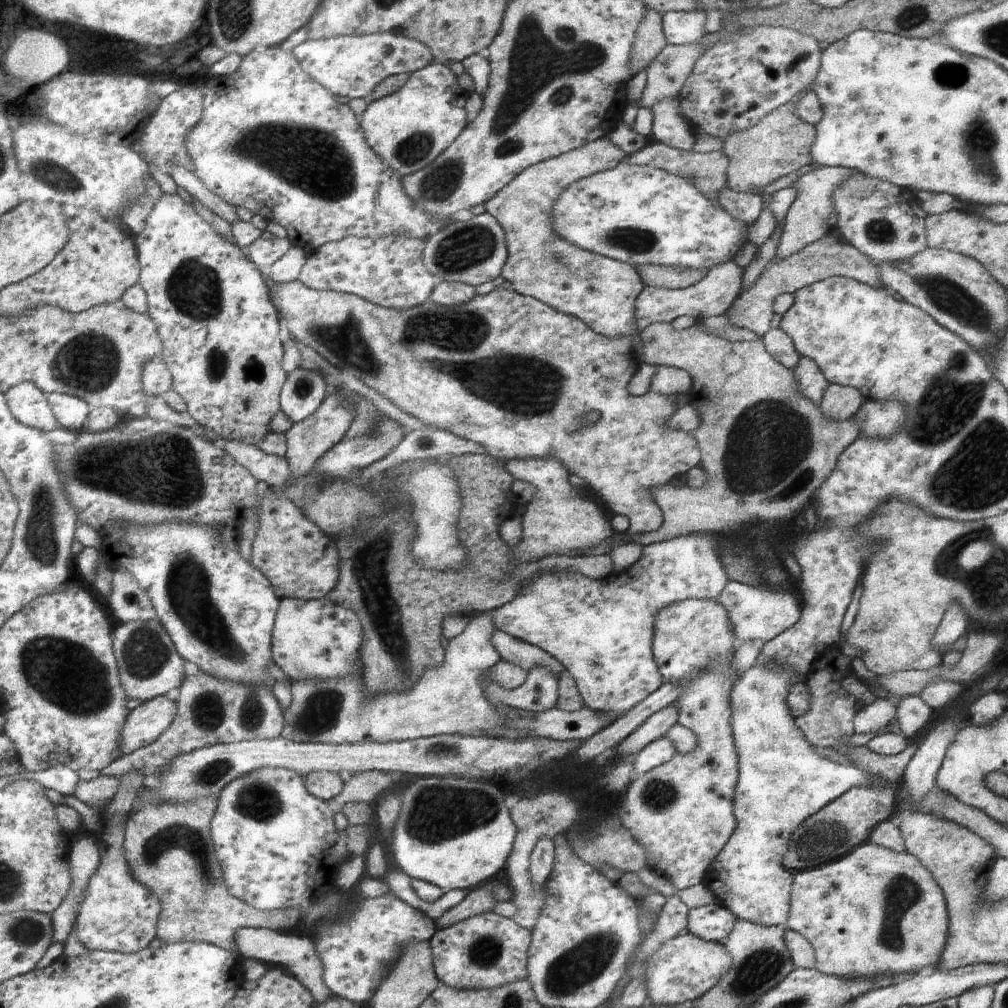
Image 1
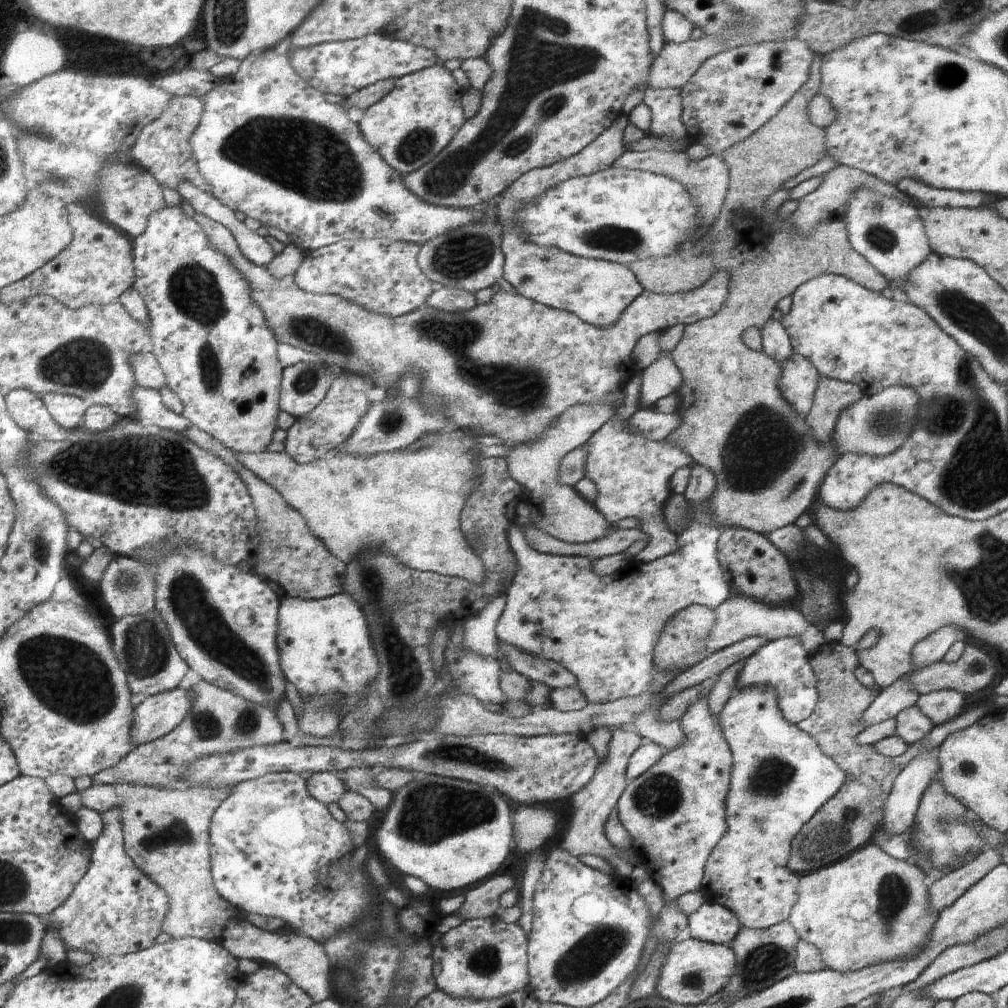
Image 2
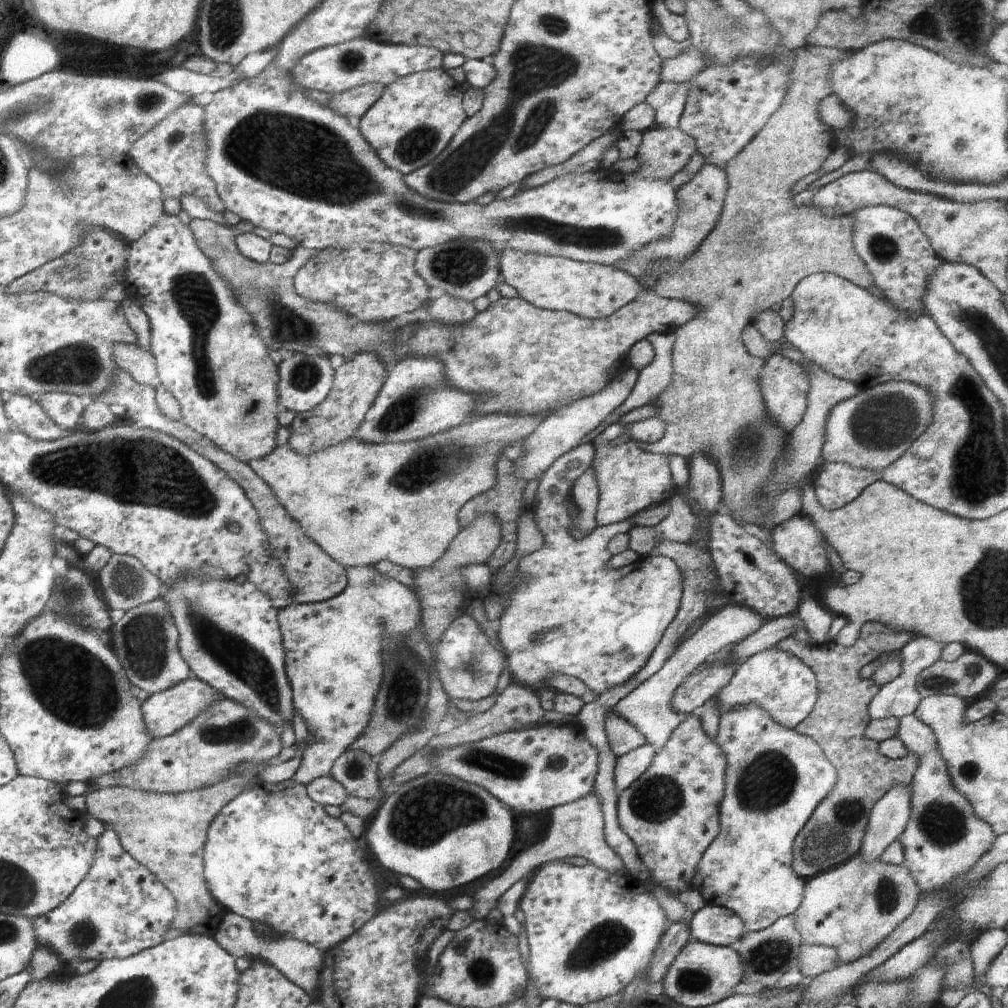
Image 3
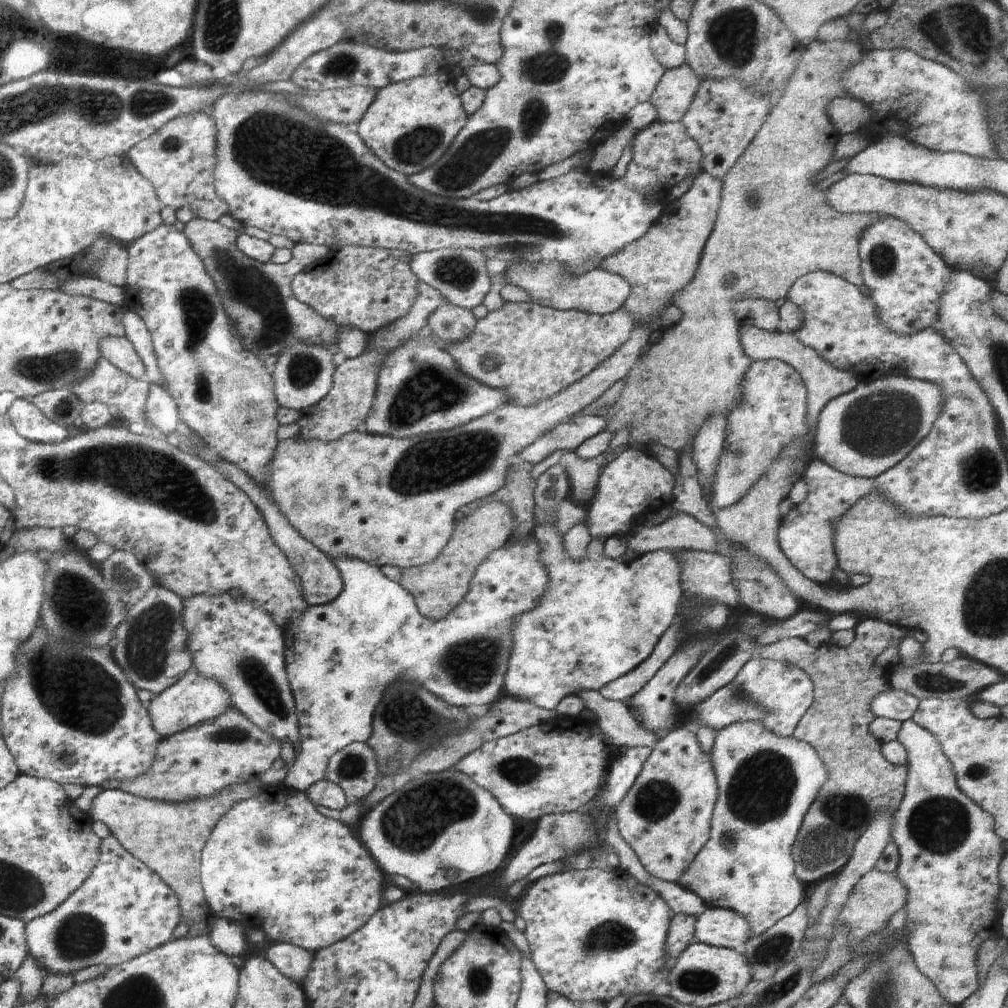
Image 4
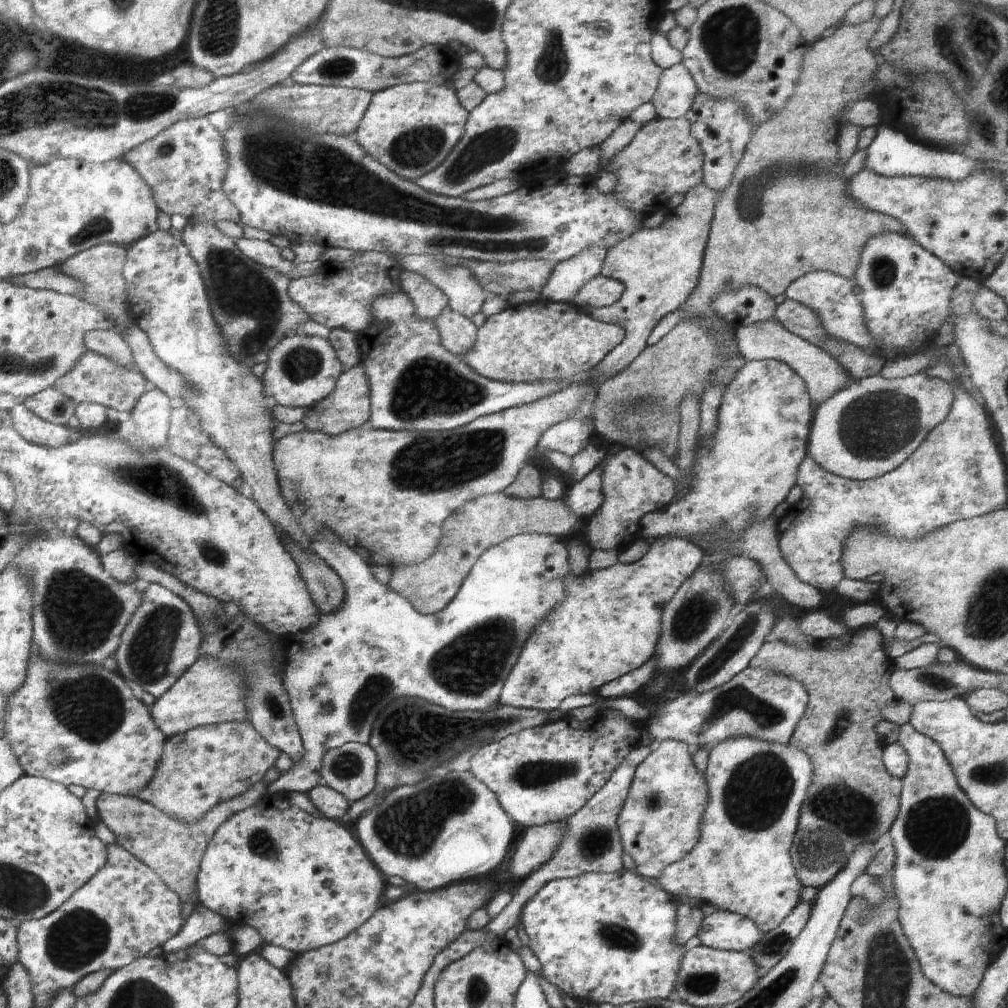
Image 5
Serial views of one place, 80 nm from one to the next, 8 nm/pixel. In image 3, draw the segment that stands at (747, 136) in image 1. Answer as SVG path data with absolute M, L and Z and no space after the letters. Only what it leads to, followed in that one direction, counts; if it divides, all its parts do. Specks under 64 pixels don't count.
M808 44L796 50L793 80L780 108L766 121L765 128L725 166L728 190L724 212L716 228L702 241L700 249L688 258L674 261L669 266L660 264L658 269L666 271L667 278L648 289L662 298L686 301L698 308L695 317L674 332L672 380L653 400L657 406L655 416L665 422L665 429L660 440L649 449L665 455L677 454L686 459L698 453L713 456L719 462L721 476L723 496L720 506L740 524L759 526L760 521L766 521L772 523L774 528L802 512L799 488L811 479L805 477L796 487L779 493L768 511L757 508L757 494L762 493L765 482L770 482L774 477L775 466L781 461L790 433L786 433L775 419L769 417L769 408L765 406L765 398L757 382L766 359L753 356L745 349L744 330L762 309L770 309L770 306L790 297L798 282L812 273L832 273L864 290L873 285L872 275L855 251L855 218L851 214L837 217L825 215L809 203L796 205L792 201L795 195L791 194L792 186L804 176L818 171L836 147L834 130L820 118L819 106L833 92L829 82L833 66L846 59L847 54L850 51Z

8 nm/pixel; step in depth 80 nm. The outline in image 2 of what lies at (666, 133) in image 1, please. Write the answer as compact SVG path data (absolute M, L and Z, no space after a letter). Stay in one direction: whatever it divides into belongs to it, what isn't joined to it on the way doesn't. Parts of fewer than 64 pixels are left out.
M661 88L646 89L642 100L648 105L652 113L652 124L649 132L661 137L690 141L684 128L681 114L683 111L681 89Z

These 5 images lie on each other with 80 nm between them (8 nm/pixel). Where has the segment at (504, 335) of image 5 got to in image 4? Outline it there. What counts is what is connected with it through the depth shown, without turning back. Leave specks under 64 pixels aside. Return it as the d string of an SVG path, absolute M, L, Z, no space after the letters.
M506 302L498 311L488 311L484 318L478 319L466 340L444 348L453 355L463 373L488 386L506 389L511 394L511 403L533 405L589 376L598 364L612 357L617 348L629 339L638 323L640 322L631 313L620 310L597 315L575 310L558 310L534 302Z

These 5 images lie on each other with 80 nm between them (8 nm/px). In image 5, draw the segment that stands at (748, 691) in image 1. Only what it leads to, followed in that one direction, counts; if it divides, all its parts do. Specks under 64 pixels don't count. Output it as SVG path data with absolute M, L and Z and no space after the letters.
M748 734L726 738L709 753L704 775L710 778L710 814L706 814L706 826L702 826L702 842L698 842L698 850L694 850L690 858L674 862L656 878L656 882L677 899L680 896L694 898L700 903L712 904L716 909L744 915L765 934L781 926L782 920L800 902L803 885L798 881L790 848L798 830L802 802L814 782L814 762L810 762L806 750L802 752L789 743L750 738Z

